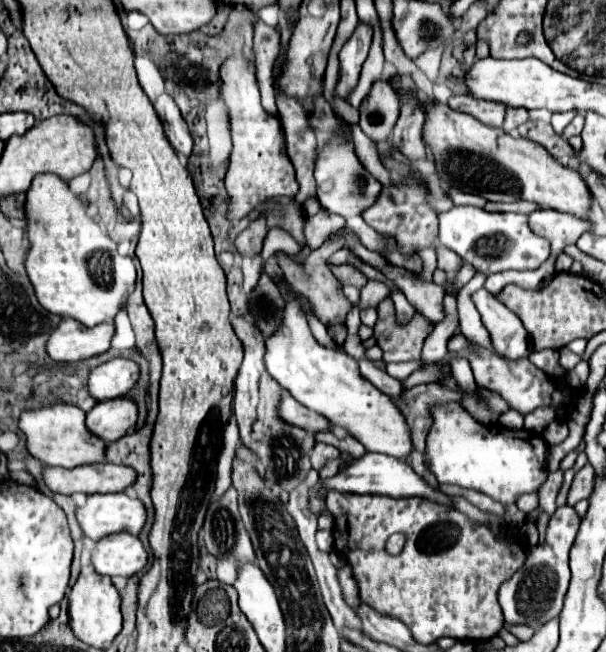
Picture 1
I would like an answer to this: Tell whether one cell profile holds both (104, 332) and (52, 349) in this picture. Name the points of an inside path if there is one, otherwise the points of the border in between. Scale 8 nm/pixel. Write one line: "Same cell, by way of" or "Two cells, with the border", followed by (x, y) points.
Same cell, by way of (78, 339)

